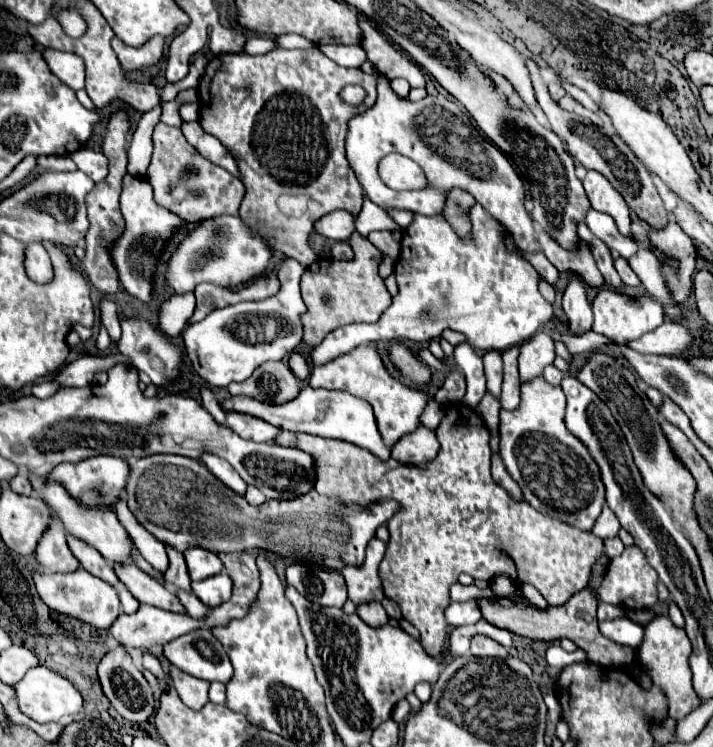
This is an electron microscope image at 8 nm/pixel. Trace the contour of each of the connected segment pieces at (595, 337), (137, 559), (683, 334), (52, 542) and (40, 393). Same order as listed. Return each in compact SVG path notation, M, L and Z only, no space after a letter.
M556 321L556 325L563 343L572 355L590 353L600 349L602 345L614 343L612 339L606 339L606 337L596 334L592 330L580 335L572 335L568 331L567 324Z
M135 546L132 550L132 559L133 563L140 567L140 569L142 569L144 572L151 576L157 577L158 579L160 579L160 581L162 581L164 574L153 569L151 565L141 556L140 552Z
M662 323L658 329L642 335L640 339L634 339L626 343L628 349L634 349L638 353L662 353L662 355L680 355L686 351L696 335L692 335L686 327L676 323Z
M54 513L50 517L50 523L42 539L38 541L36 559L46 571L54 571L54 573L70 573L80 567L78 559L70 553L66 545L66 529L58 519L58 515Z
M38 381L38 383L34 383L34 385L30 387L30 393L44 399L46 395L52 395L52 393L56 393L58 389L60 389L60 387L58 387L56 383L50 383L50 381Z

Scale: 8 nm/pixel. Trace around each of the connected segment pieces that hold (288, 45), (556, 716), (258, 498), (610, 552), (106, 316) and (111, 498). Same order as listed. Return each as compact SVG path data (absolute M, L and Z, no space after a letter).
M285 34L281 36L276 36L274 40L276 41L278 47L285 49L304 49L313 46L312 42L296 34Z
M545 695L544 702L548 711L548 722L556 725L562 720L562 708L556 695Z
M248 485L245 498L249 504L254 506L260 506L267 501L265 495L253 485Z
M614 537L614 539L604 539L604 547L606 547L606 555L612 559L612 557L618 557L622 555L624 551L624 543L620 541L620 537Z
M102 299L102 325L106 327L110 341L116 345L120 339L120 323L118 323L118 315L116 315L116 305L108 299Z
M96 455L96 457L88 457L82 459L78 463L62 463L58 465L48 479L62 483L62 487L74 497L80 499L80 503L84 505L96 505L96 503L104 503L100 507L108 507L112 503L116 503L126 487L128 481L128 473L130 471L130 461L122 459L122 457L112 457L112 455Z

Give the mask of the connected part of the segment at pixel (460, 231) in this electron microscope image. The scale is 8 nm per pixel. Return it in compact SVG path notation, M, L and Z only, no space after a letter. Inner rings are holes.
M452 189L448 193L448 203L446 203L442 215L460 239L466 239L470 235L472 225L470 225L470 219L468 219L468 213L470 213L470 207L474 207L474 203L476 201L470 195L466 195L466 191Z

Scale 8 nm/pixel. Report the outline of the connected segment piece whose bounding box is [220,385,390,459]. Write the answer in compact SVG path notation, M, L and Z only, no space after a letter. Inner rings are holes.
M306 385L306 387L300 389L298 397L288 401L288 403L270 405L270 403L262 403L262 401L238 395L238 397L224 399L220 403L220 407L222 407L224 413L236 411L236 413L252 415L252 417L264 419L270 425L274 425L278 429L284 429L284 431L298 431L298 433L310 433L310 435L340 439L340 441L348 441L348 443L354 443L358 447L364 447L364 449L372 451L380 459L388 459L390 457L390 449L384 445L384 441L380 437L380 431L376 427L376 419L374 419L372 407L364 399L358 399L348 391L312 389L310 385Z

